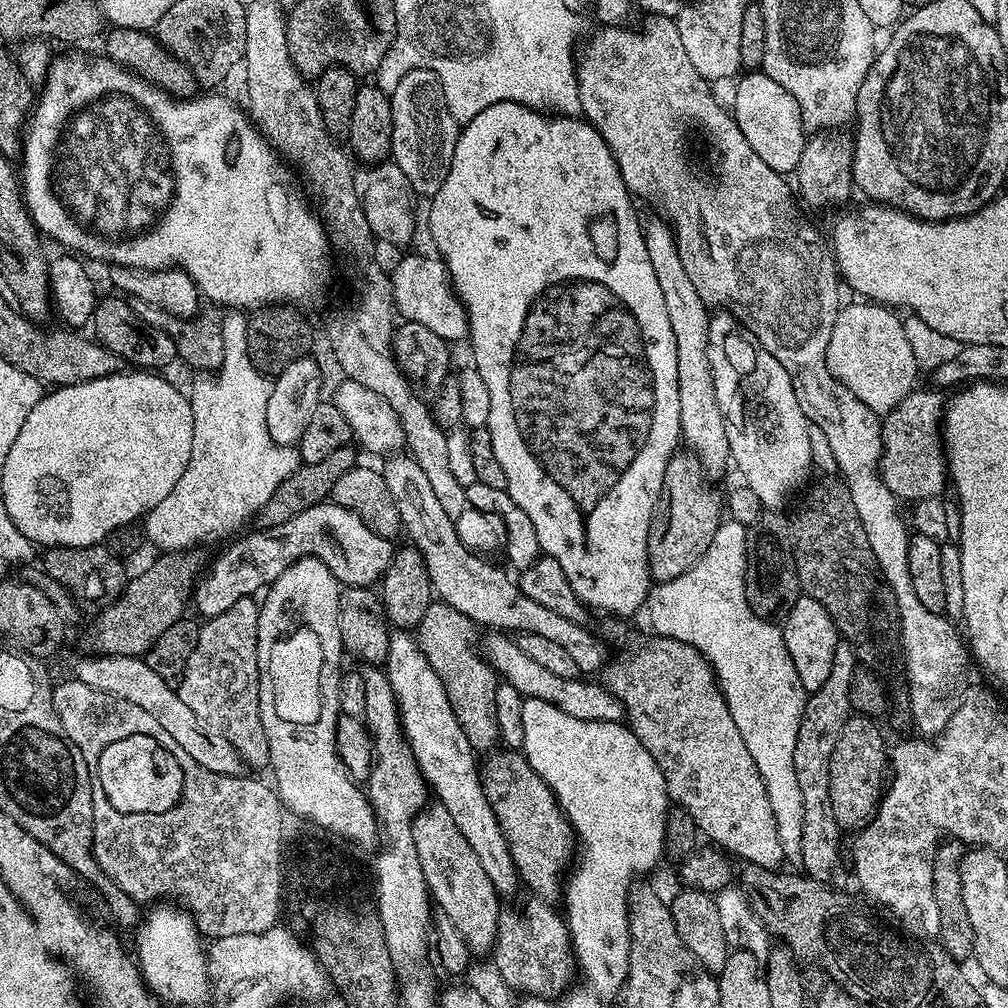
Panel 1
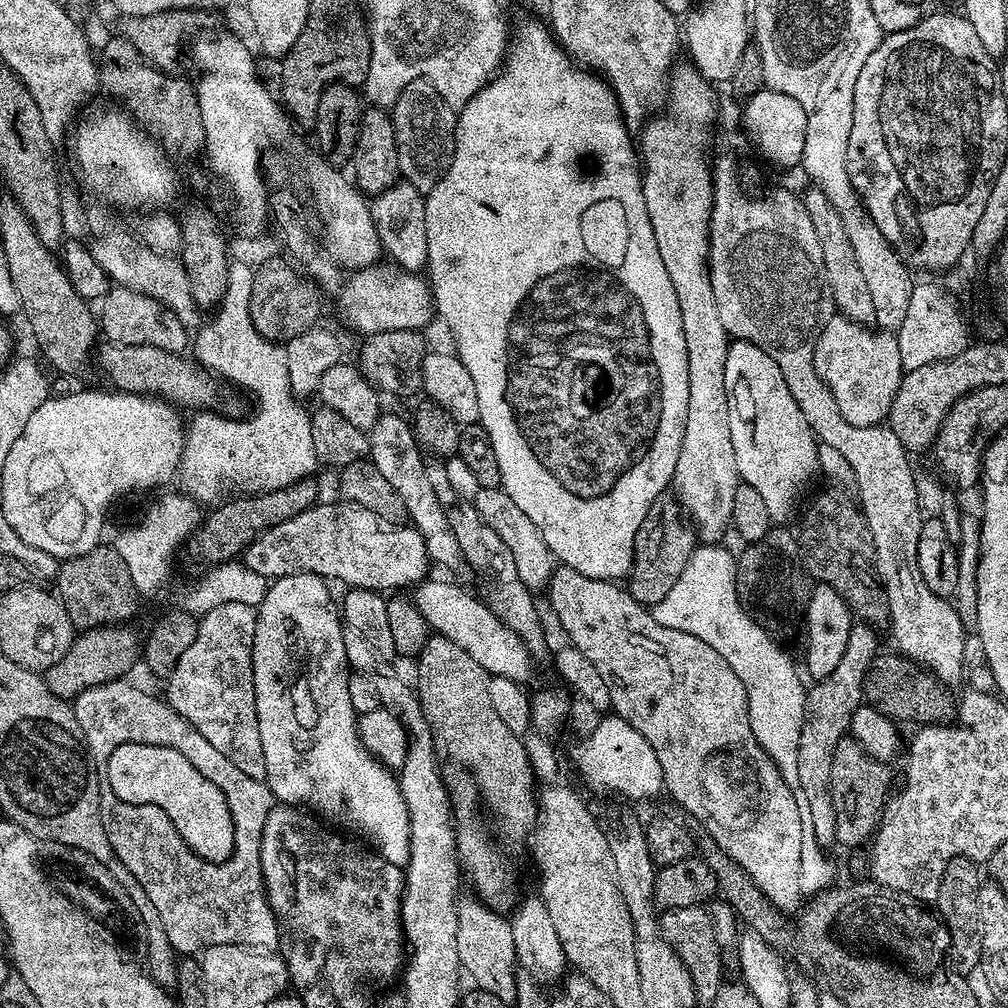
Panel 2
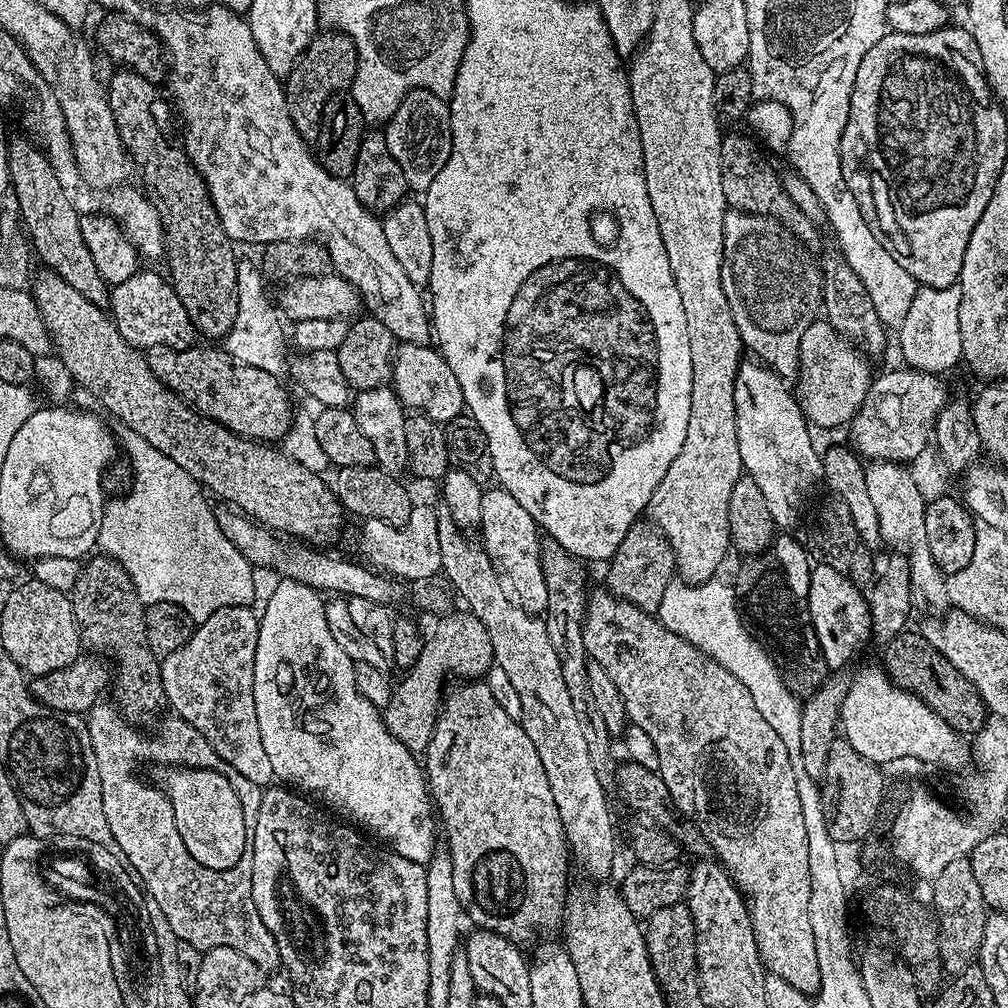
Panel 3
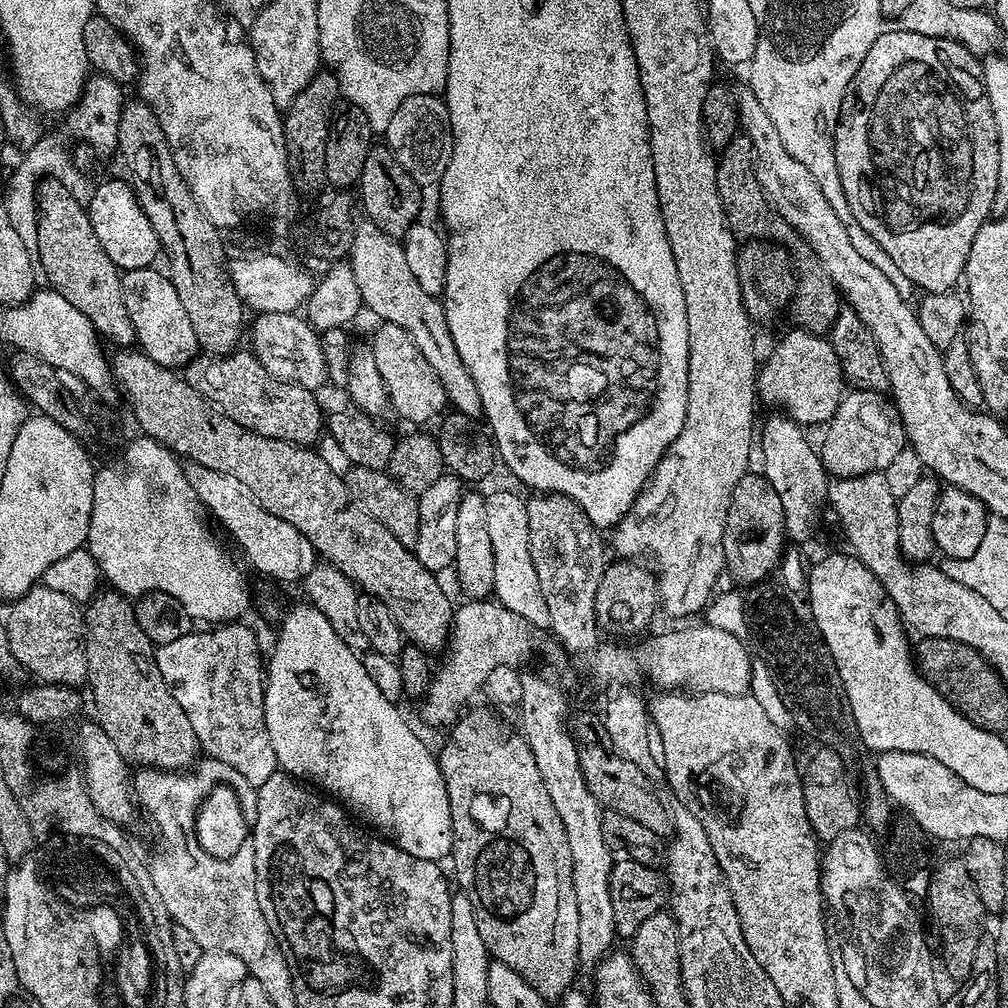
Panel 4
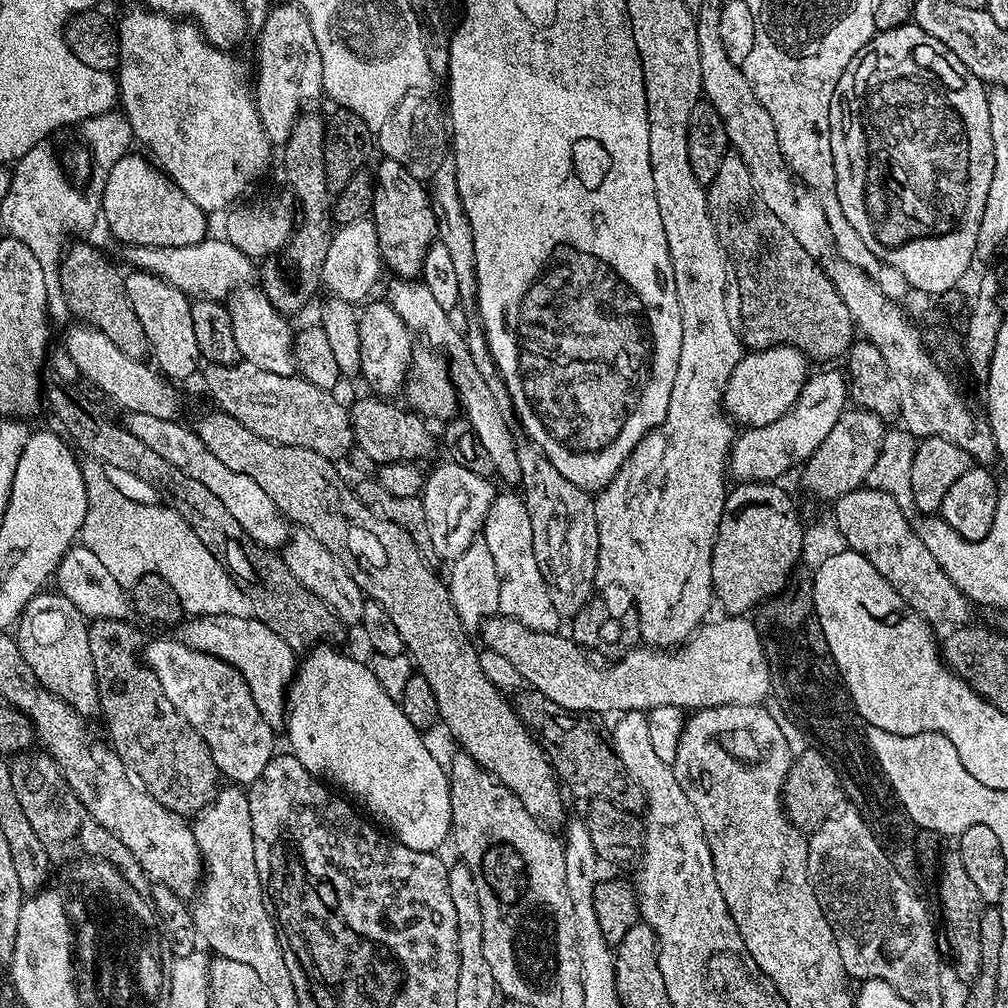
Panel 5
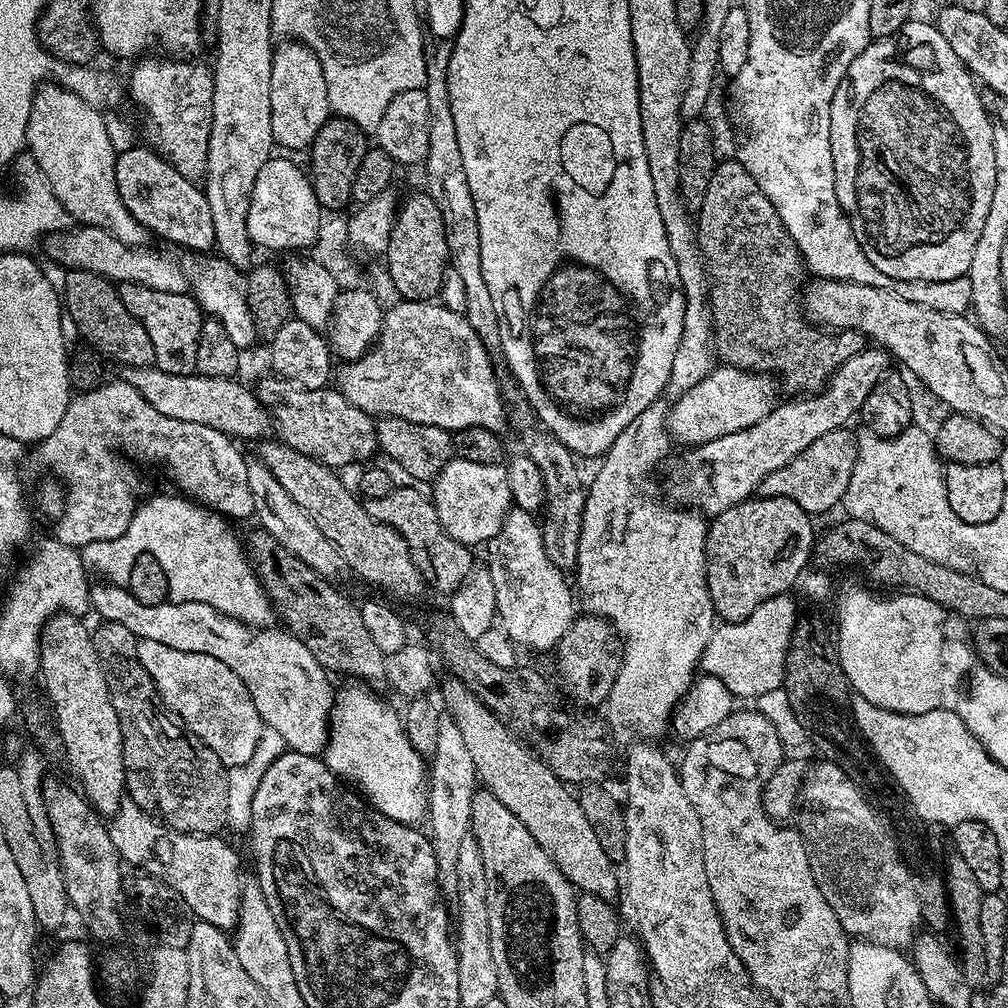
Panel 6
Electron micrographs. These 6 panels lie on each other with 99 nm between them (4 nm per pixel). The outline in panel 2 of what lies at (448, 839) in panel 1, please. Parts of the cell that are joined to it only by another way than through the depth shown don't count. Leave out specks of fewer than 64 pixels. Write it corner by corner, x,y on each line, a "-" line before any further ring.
479,898
461,899
458,910
458,958
461,969
472,975
472,984
497,996
504,1005
516,1003
518,961
514,950
512,925
501,913
487,908

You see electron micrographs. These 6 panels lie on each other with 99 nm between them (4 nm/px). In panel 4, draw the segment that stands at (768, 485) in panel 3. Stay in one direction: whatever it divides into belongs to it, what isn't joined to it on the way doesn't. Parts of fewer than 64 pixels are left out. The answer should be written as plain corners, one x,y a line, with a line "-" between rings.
772,414
768,421
764,424
764,429
758,432
758,452
764,455
764,475
770,482
770,486
774,486
774,491
778,493
778,498
782,498
782,510
784,511
784,526
786,536
789,541
792,540
808,540
816,532
816,527
820,524
820,511
826,508
828,498
828,485
830,477
828,471
824,468
823,462
820,460
819,451
810,441
804,437
805,429
801,425
795,424
794,421
788,419
784,414

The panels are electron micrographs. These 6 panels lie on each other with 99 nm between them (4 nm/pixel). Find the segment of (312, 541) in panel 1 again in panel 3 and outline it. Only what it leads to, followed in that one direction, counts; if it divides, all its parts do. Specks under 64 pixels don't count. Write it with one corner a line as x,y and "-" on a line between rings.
417,503
410,514
410,522
406,522
406,526
401,528
395,528
377,520
364,520
361,525
360,552
365,556
363,559
373,569
379,570
400,582
403,582
403,580
424,580
420,582
428,582
431,581
428,580
431,576
439,577
441,575
442,546
438,542
438,522
436,521
435,507
427,508
426,505

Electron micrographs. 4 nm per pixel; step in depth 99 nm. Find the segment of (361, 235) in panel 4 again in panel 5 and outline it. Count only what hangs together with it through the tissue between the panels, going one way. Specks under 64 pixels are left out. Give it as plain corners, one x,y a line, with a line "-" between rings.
389,279
386,303
402,318
402,322
417,337
425,336
448,361
448,372
452,376
452,383
456,385
458,404
462,409
462,416
468,419
467,427
482,442
486,454
490,454
493,473
505,480
505,485
516,486
520,482
520,467
516,453
517,437
512,436
509,417
498,410
498,402
494,402
494,394
490,394
490,386
486,386
486,378
478,374
478,366
474,366
474,358
470,358
470,350
465,340
465,333
452,325
449,309
438,306
434,294
422,282
416,280

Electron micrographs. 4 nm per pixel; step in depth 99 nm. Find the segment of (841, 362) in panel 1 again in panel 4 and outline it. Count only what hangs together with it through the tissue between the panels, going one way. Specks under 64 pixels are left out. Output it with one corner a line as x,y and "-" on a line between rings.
793,327
792,332
788,332
780,340
780,345
769,354
768,357
763,357
762,363
759,365
757,374
756,374
756,390
761,401
764,400
768,404
773,404
773,409
779,410
781,413
787,415
788,419
795,422
795,424
801,426
809,426
808,424
820,424
820,426
827,425
828,421
831,420
834,410
838,410
840,405
840,400
846,394
846,381
844,378
844,367
838,362
838,354
834,350
831,339
827,335
818,333
818,332
808,332
805,328

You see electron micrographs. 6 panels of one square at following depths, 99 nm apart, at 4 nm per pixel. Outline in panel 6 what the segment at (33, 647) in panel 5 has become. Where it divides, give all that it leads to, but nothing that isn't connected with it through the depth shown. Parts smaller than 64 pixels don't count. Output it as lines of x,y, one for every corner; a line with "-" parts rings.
66,612
49,617
41,630
38,676
44,679
48,700
56,711
54,728
64,743
64,756
76,775
79,791
101,817
111,818
126,796
122,726
114,714
114,702
110,702
89,625
83,623
81,617

